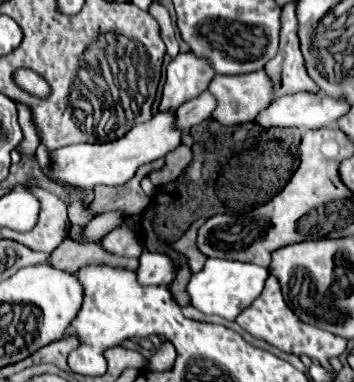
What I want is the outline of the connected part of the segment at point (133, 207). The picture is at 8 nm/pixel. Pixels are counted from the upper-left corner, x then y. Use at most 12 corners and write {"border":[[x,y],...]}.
{"border":[[140,166],[122,187],[96,187],[92,217],[108,211],[138,215],[150,203],[141,180],[154,169]]}

